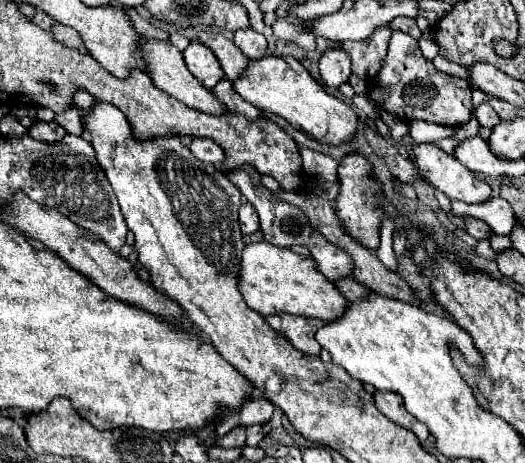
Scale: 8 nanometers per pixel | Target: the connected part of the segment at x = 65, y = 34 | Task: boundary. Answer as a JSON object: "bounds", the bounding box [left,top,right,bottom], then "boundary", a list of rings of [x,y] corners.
{"bounds":[51,25,83,51],"boundary":[[[51,25],[51,33],[53,37],[63,43],[65,47],[71,47],[71,49],[77,49],[77,51],[83,51],[83,41],[79,41],[79,35],[75,35],[75,31],[71,31],[71,27],[65,27],[65,25]]]}

